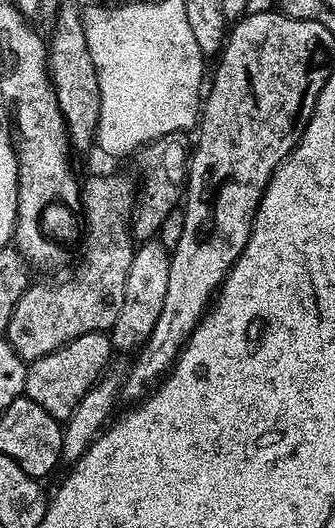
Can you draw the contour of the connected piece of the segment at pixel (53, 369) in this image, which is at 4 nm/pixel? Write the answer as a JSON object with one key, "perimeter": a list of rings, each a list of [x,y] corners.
{"perimeter":[[[102,331],[85,333],[85,337],[69,341],[61,349],[30,363],[25,377],[26,398],[37,401],[37,405],[41,405],[41,409],[45,409],[45,413],[54,419],[66,421],[73,409],[77,409],[81,397],[85,397],[91,386],[103,378],[111,355],[113,348],[110,334]]]}

